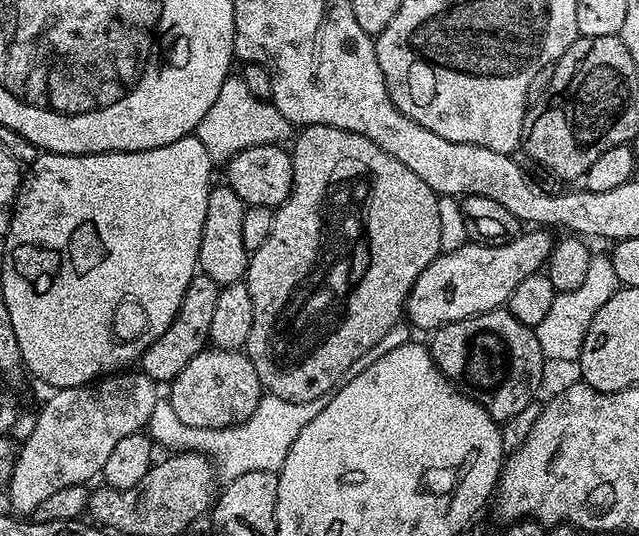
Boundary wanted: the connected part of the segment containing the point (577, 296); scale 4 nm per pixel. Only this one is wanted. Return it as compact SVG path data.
M592 254L585 282L577 285L577 289L556 294L553 306L549 308L549 317L545 317L545 321L533 329L537 345L541 345L544 360L556 359L559 363L574 364L581 353L585 333L593 317L597 317L597 309L601 309L601 305L605 305L605 301L609 301L609 297L613 297L613 293L618 291L620 286L617 273L613 273L610 254Z

